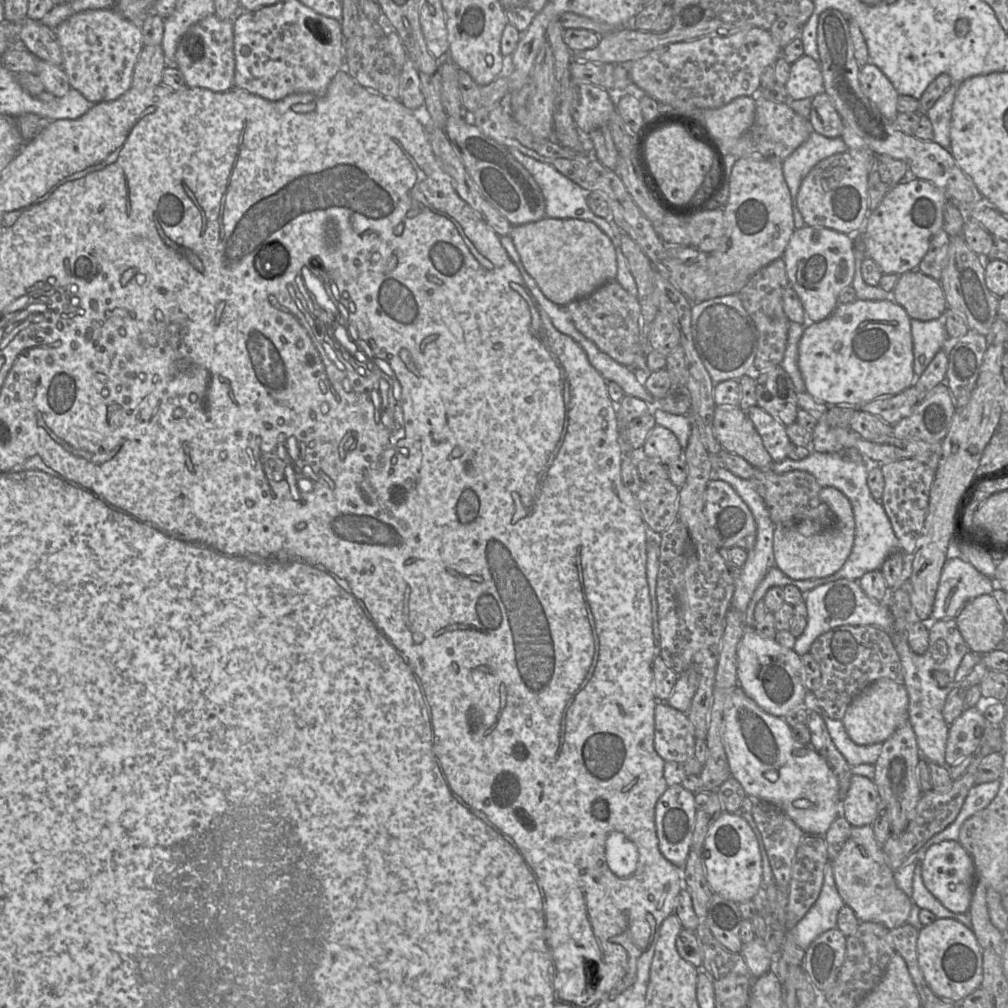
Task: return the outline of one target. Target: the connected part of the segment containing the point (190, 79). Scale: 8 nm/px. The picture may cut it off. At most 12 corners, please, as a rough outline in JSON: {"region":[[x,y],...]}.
{"region":[[233,20],[190,26],[174,64],[186,87],[233,89]]}

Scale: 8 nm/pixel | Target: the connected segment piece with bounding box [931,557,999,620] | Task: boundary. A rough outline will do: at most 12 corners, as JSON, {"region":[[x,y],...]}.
{"region":[[959,558],[941,572],[931,619],[955,619],[994,579]]}

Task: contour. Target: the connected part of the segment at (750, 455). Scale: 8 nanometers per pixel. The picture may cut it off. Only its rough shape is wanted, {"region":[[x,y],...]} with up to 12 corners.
{"region":[[717,406],[713,429],[723,449],[755,468],[770,454],[746,411]]}

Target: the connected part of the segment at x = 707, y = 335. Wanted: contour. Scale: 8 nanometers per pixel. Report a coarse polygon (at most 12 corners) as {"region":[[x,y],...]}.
{"region":[[739,295],[693,303],[714,384],[753,365],[759,334]]}

